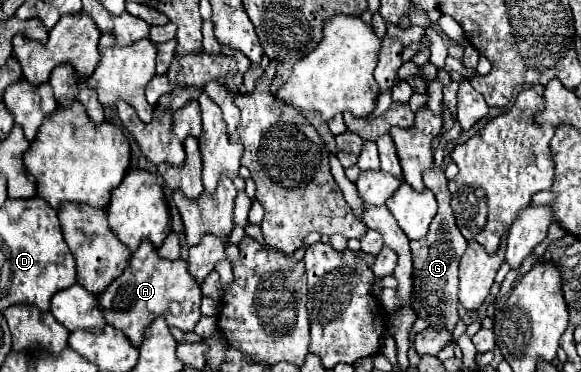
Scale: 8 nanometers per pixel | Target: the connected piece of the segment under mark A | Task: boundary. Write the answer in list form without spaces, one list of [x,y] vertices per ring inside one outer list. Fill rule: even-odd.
[[[144,240],[140,248],[132,254],[124,272],[100,294],[100,306],[106,318],[106,324],[122,330],[124,336],[136,348],[140,346],[144,338],[144,328],[158,316],[164,316],[168,326],[176,326],[182,332],[192,332],[196,322],[202,316],[200,300],[202,300],[202,292],[200,292],[200,286],[194,282],[192,274],[188,274],[188,262],[186,260],[168,262],[160,258],[156,248],[148,240]],[[172,302],[180,306],[178,314],[172,314],[170,310]]]

